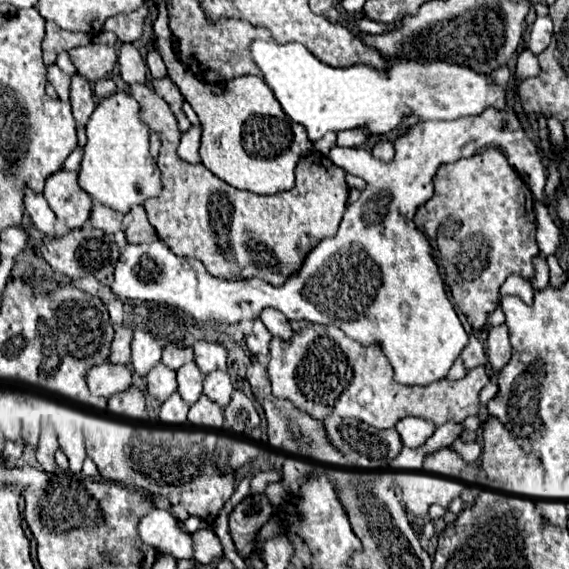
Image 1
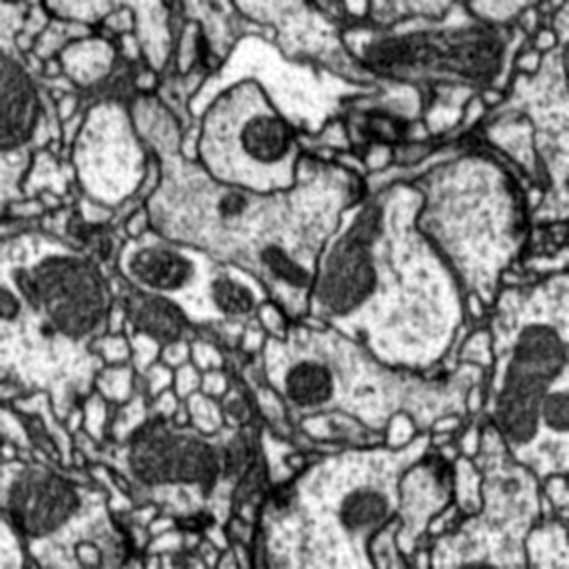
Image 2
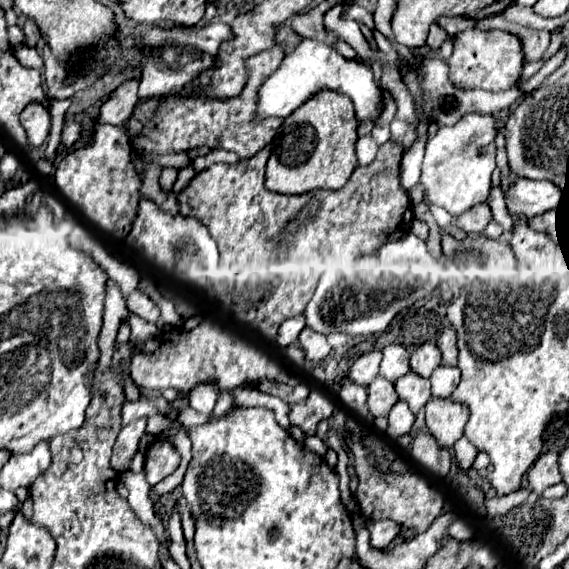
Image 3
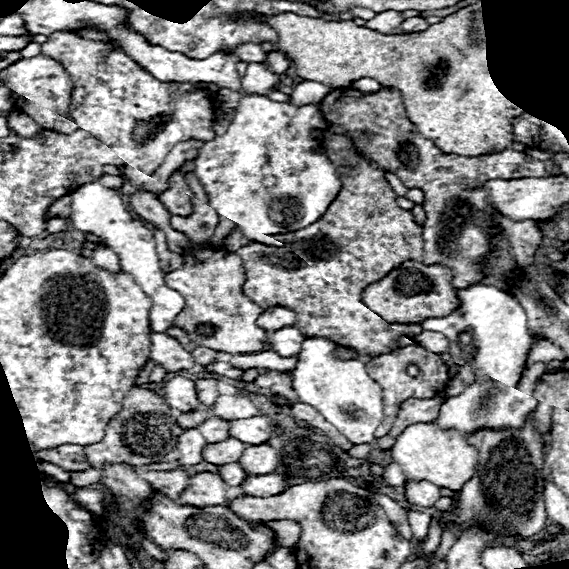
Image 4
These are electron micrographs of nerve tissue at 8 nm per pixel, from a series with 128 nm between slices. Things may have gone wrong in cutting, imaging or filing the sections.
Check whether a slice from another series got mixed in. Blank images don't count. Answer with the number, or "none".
none

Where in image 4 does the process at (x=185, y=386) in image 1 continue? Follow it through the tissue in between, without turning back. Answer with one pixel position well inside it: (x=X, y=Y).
(x=212, y=430)

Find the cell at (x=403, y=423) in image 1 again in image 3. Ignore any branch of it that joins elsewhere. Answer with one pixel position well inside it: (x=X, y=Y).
(x=202, y=398)

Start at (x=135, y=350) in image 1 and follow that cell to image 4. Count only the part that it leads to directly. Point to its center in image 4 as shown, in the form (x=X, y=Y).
(x=262, y=460)

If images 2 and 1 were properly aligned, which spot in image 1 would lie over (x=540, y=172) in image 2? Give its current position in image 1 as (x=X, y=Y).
(x=539, y=161)

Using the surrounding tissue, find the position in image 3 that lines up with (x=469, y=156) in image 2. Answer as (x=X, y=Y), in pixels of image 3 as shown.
(x=85, y=158)

